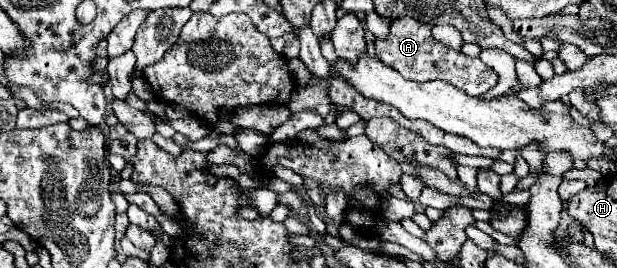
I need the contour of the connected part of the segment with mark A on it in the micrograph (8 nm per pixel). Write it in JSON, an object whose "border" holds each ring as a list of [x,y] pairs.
{"border":[[[407,16],[391,20],[389,34],[385,38],[375,38],[375,54],[387,66],[399,70],[403,78],[439,78],[457,86],[469,96],[481,96],[499,82],[495,70],[485,66],[479,58],[469,58],[459,50],[447,48],[445,44],[433,38],[431,26],[419,20],[415,22],[415,18],[407,18]]]}

